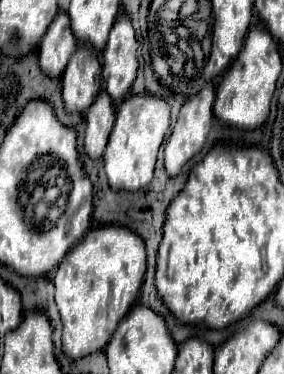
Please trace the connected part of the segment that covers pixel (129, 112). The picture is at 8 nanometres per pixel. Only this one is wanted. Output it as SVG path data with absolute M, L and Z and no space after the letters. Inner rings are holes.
M131 94L117 106L117 120L103 154L105 172L109 178L109 186L113 190L135 192L151 182L157 162L157 152L169 128L169 114L171 114L169 104L155 96Z

